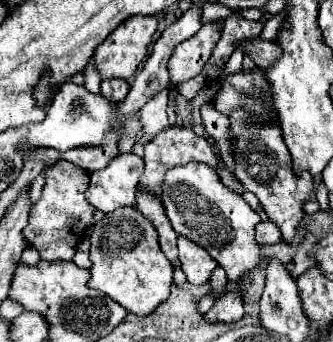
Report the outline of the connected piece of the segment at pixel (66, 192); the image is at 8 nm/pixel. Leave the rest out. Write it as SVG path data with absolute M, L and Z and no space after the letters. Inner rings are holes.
M56 160L54 164L46 166L44 176L46 184L42 190L42 198L30 210L28 226L24 228L24 238L30 246L34 246L40 252L42 260L68 262L78 252L78 242L80 242L78 232L88 232L88 228L94 224L96 208L84 198L90 178L86 170L68 160Z

